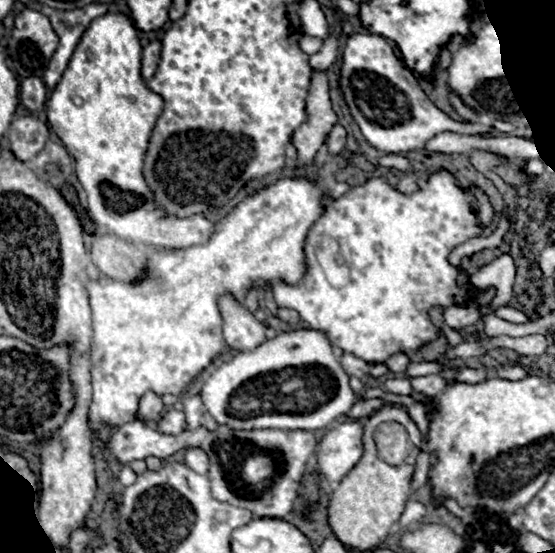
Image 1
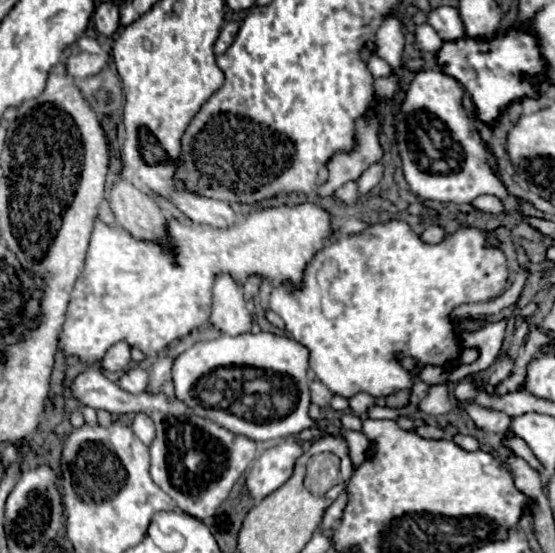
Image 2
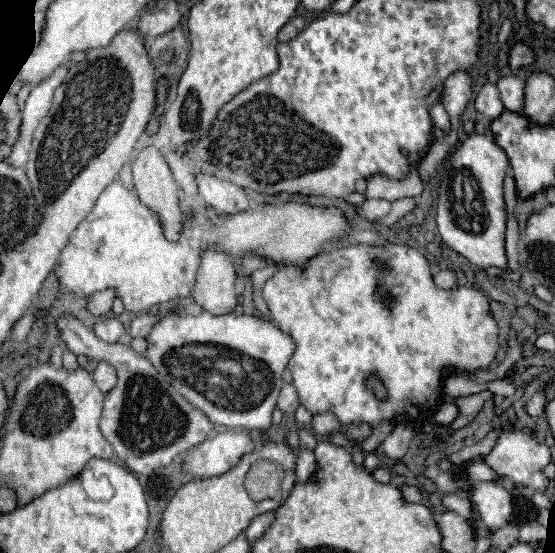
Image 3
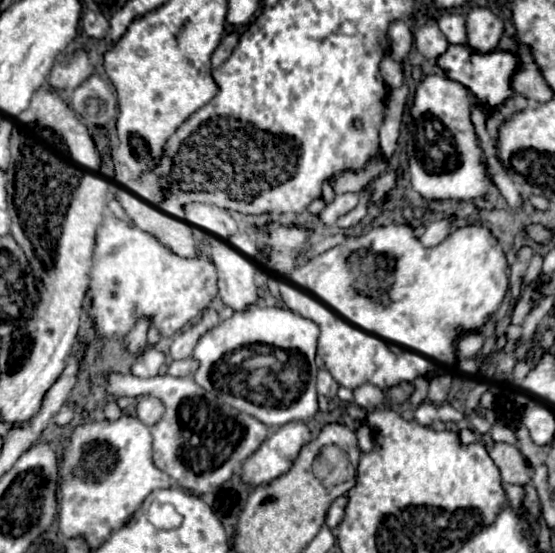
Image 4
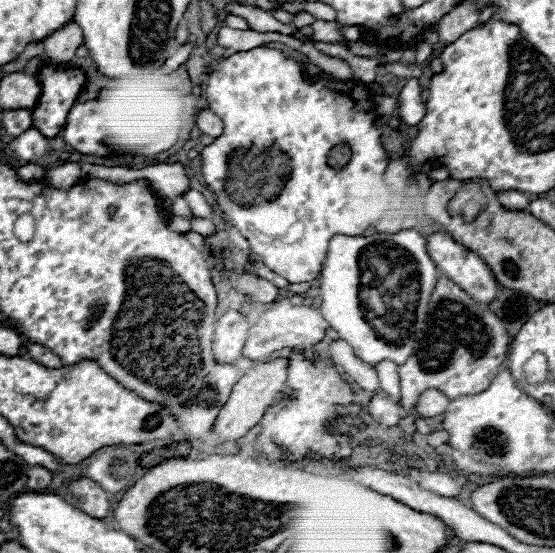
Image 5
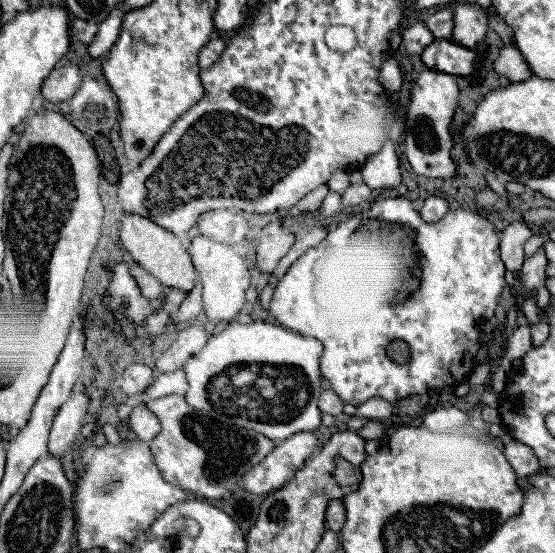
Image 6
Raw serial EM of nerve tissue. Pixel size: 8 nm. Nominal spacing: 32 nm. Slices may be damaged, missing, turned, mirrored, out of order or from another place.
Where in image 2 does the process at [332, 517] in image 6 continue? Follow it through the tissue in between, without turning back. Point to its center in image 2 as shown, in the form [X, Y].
[334, 512]

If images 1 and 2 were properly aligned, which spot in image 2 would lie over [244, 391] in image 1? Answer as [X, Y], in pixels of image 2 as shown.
[211, 377]

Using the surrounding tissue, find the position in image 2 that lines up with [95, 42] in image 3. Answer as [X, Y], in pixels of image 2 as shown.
[27, 95]

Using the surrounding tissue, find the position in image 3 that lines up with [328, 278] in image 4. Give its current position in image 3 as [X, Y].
[344, 274]

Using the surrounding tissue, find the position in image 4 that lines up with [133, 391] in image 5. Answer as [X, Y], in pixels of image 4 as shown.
[171, 130]

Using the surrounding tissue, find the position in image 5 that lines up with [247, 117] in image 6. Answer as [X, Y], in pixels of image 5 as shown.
[114, 318]

